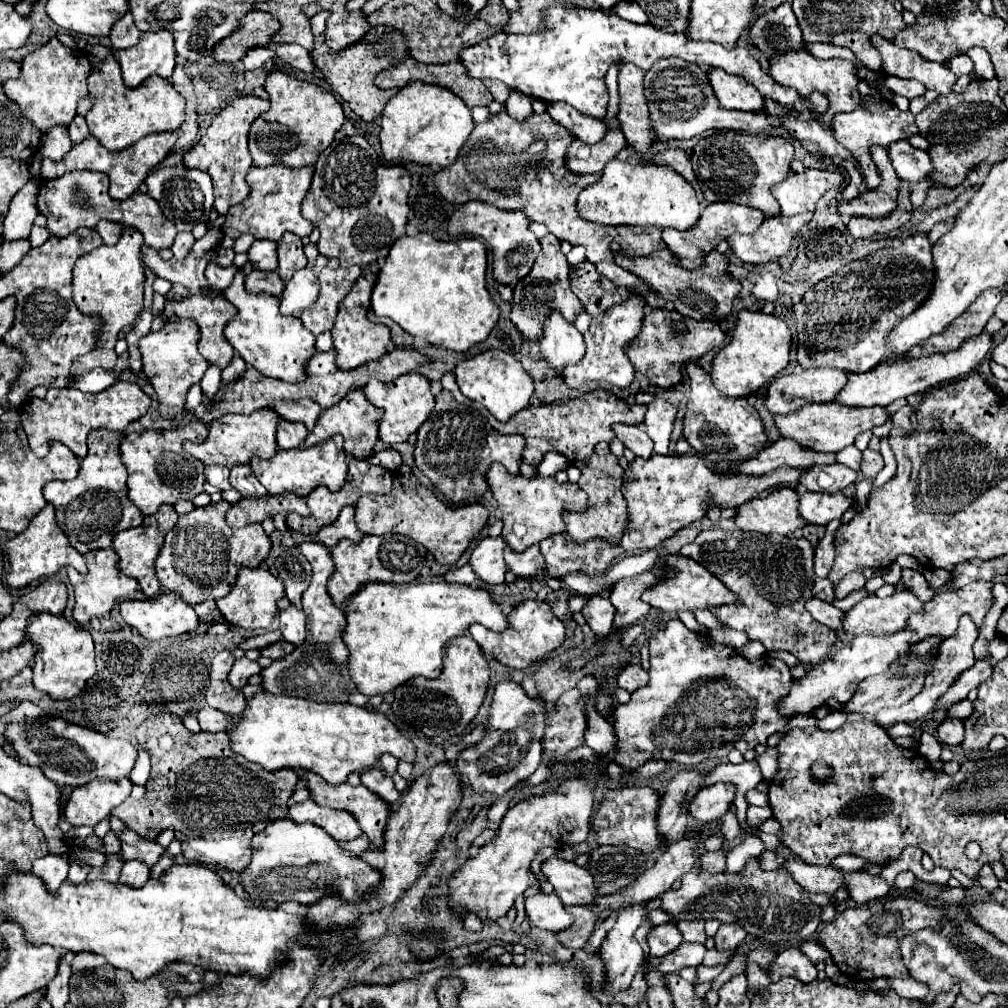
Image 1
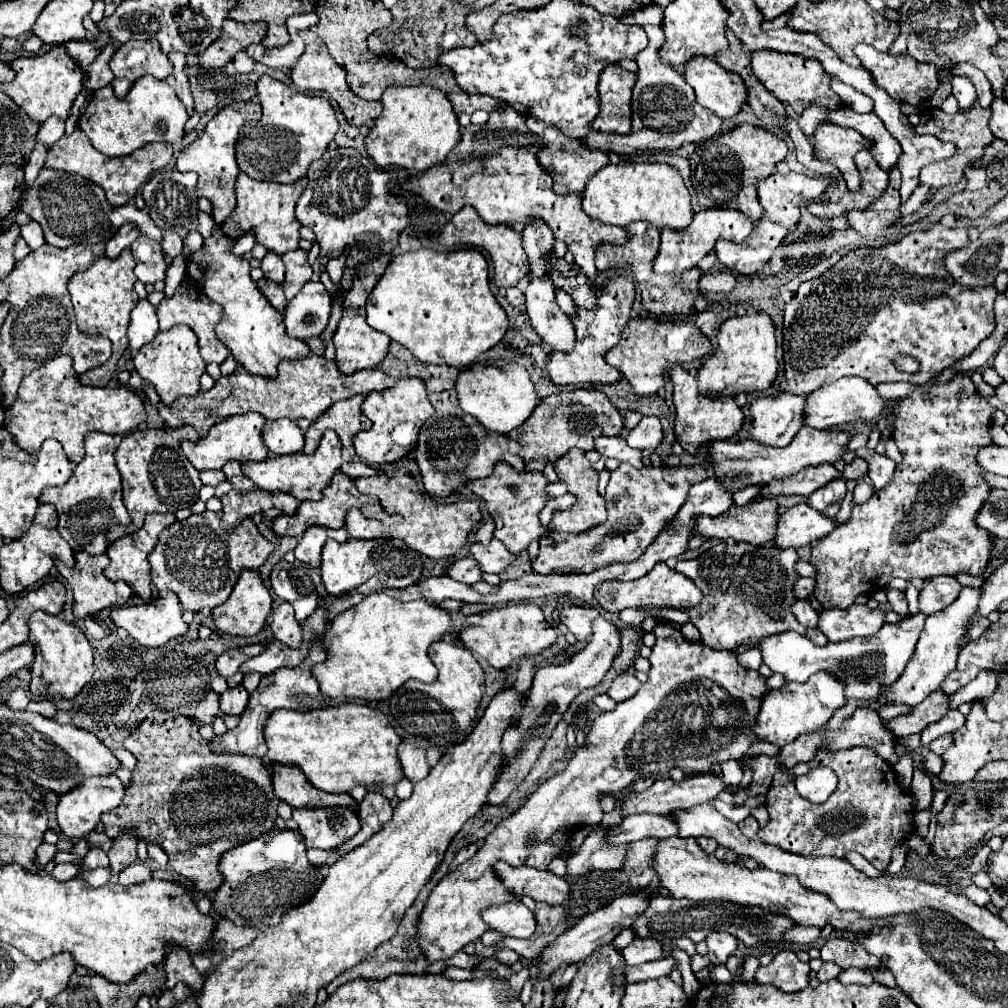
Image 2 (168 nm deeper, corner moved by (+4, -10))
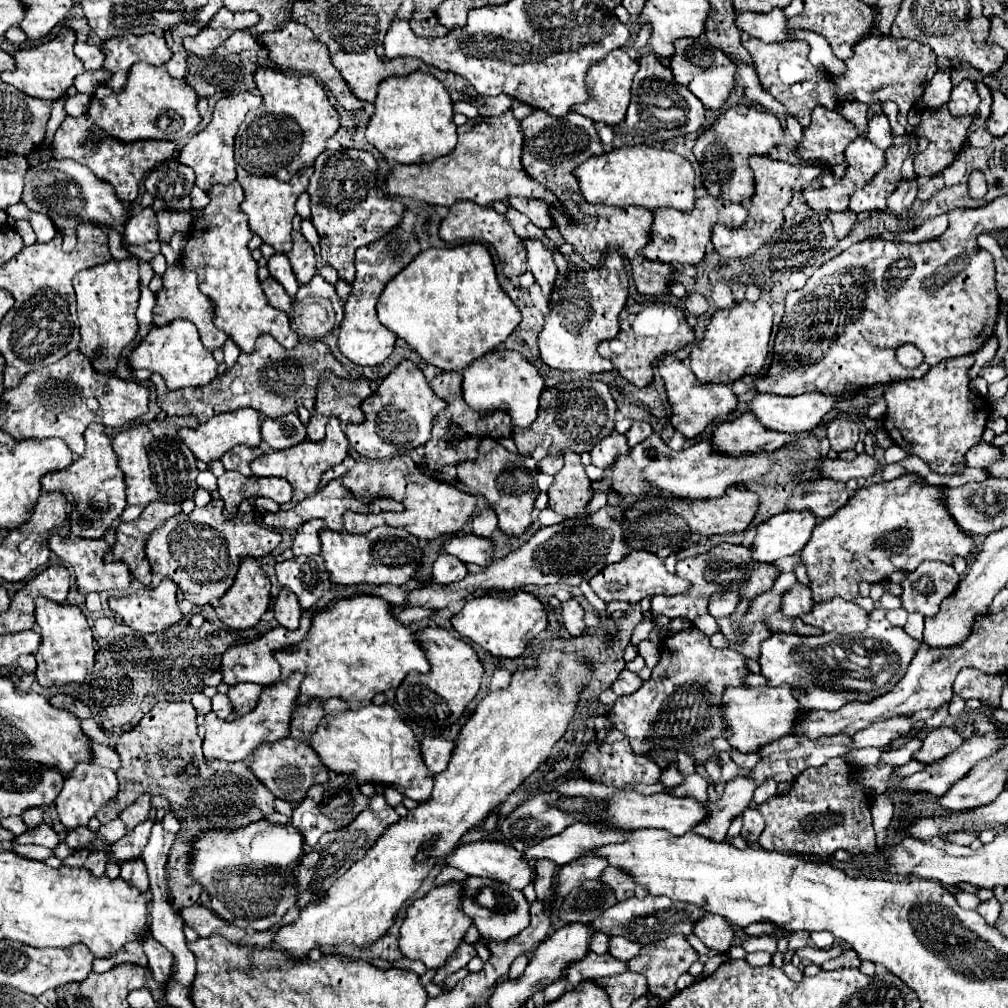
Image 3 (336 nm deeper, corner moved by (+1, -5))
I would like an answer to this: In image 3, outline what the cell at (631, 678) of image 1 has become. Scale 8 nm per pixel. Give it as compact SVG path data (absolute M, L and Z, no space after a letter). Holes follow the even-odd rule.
M623 670L623 672L617 676L617 680L613 682L611 690L613 690L617 696L625 696L625 694L633 694L641 684L643 684L643 680L641 680L637 674L633 674L633 672L629 672L629 670Z

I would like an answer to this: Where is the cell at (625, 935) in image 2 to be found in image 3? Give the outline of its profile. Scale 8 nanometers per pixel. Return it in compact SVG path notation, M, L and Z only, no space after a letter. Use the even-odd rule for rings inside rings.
M601 932L595 933L589 941L589 950L599 955L608 953L610 937L608 934Z

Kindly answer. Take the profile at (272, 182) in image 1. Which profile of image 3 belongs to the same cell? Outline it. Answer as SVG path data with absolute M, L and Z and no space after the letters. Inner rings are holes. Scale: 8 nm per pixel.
M237 166L237 182L243 186L243 192L245 192L245 200L241 204L241 210L249 218L251 232L261 236L261 240L265 244L273 246L275 252L287 254L293 246L291 220L297 214L295 212L295 202L297 202L299 194L307 190L309 176L307 174L297 174L289 182L281 182L277 178L271 178L271 176L253 176L253 174L245 172L241 166Z

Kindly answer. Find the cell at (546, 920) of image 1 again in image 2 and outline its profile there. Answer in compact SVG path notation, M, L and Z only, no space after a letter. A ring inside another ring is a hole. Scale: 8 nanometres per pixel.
M510 901L482 913L484 923L492 925L492 929L516 937L516 939L530 939L536 933L536 917L534 913L522 905L520 901Z

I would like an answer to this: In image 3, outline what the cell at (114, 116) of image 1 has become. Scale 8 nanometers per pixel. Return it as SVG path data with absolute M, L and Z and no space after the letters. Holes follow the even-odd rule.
M137 62L131 66L129 80L121 92L113 92L107 86L99 86L93 94L89 114L107 134L121 142L137 140L177 142L191 134L201 122L201 116L197 112L195 90L187 82L171 78L163 66L151 66L145 62Z

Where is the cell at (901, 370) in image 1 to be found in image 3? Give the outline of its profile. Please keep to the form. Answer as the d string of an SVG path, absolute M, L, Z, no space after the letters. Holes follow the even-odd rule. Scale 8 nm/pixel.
M809 392L809 394L801 394L801 396L767 396L767 394L757 394L749 402L747 412L751 412L767 430L795 434L795 432L815 430L819 426L821 418L831 408L835 408L835 404L841 402L841 400L843 400L843 396L823 396L819 392Z

